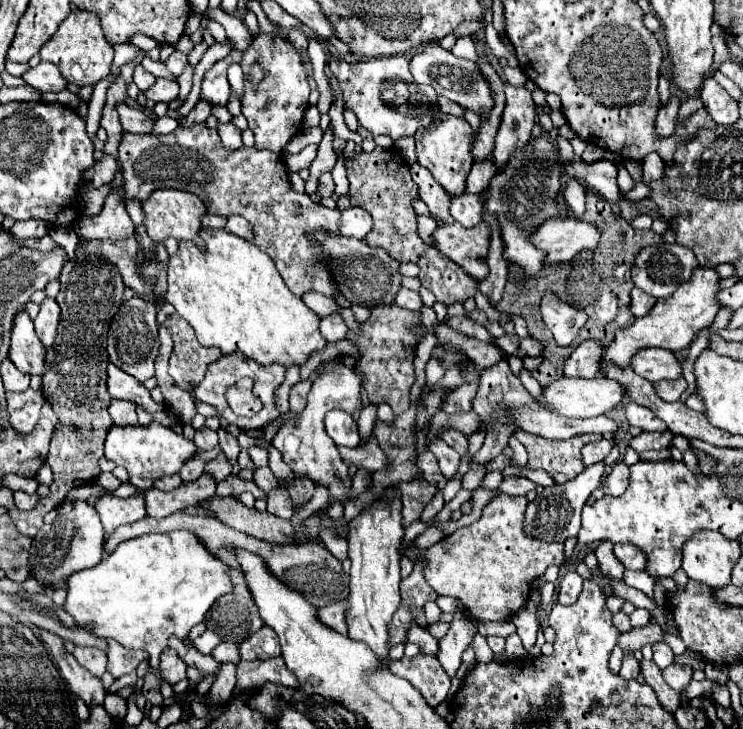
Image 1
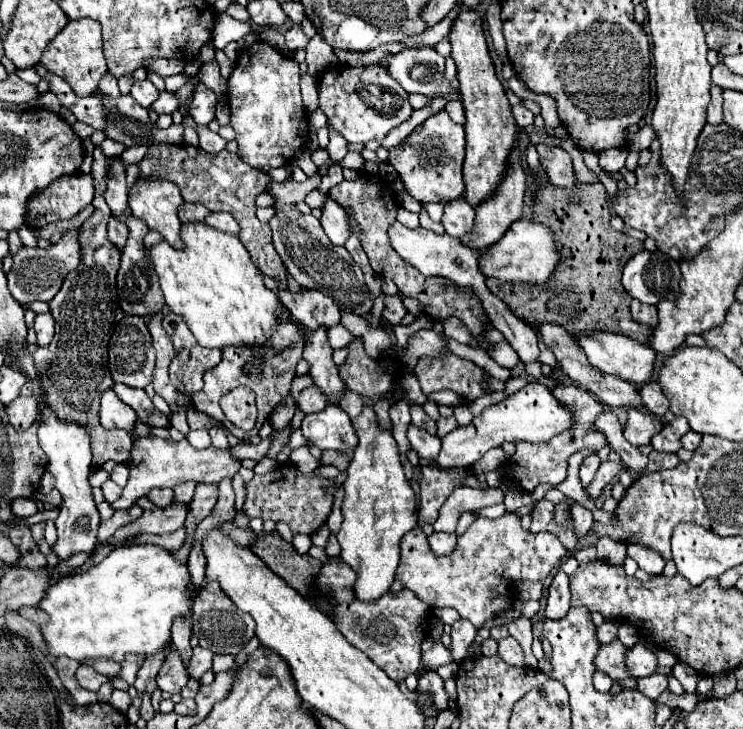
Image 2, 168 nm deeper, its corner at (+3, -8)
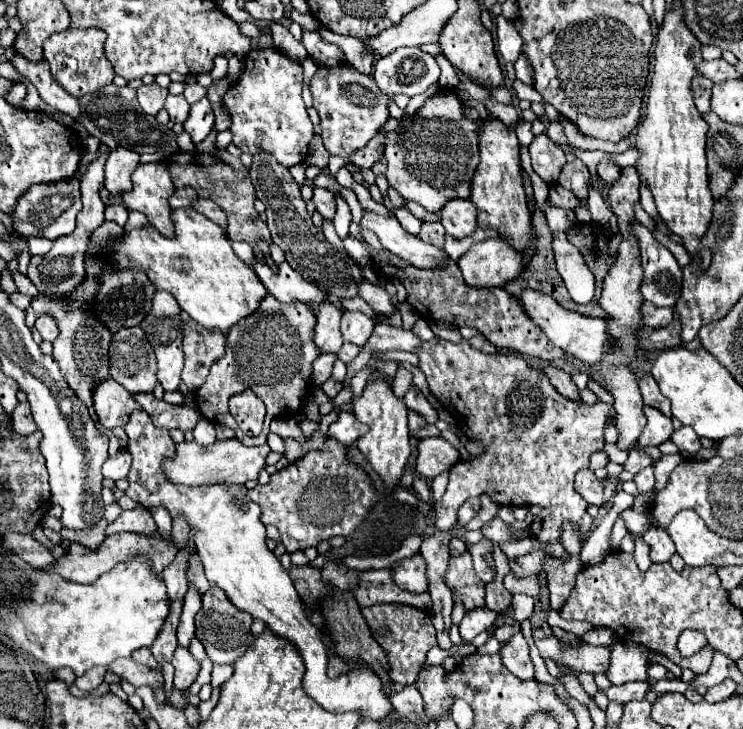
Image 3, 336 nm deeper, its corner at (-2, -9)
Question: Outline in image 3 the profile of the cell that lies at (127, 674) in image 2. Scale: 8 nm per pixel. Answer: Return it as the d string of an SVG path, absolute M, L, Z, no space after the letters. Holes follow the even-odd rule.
M140 648L140 650L136 650L136 652L132 654L132 658L134 658L138 664L148 666L150 670L156 670L156 668L158 668L156 660L154 660L154 658L152 658L152 654L150 654L150 648Z

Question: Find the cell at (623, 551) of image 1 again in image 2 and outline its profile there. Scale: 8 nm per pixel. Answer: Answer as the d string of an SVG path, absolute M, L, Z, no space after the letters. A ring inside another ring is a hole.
M629 543L629 545L627 545L627 555L629 555L631 559L635 559L637 565L639 565L643 571L647 571L649 575L653 575L653 573L657 573L657 571L663 571L663 567L665 567L665 559L663 559L655 549L651 551L647 545Z

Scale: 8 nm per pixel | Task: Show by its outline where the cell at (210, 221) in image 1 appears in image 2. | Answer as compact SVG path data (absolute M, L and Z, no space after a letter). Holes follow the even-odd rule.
M185 203L181 209L179 209L179 219L185 223L185 221L203 221L207 217L207 209L205 205L201 203Z

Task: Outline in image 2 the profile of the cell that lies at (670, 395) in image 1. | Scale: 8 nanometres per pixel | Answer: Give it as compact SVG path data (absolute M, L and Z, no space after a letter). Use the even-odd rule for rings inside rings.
M653 379L649 383L645 383L641 389L639 389L639 395L641 395L641 401L643 405L655 413L655 415L665 415L669 411L669 405L667 405L667 397L663 397L663 391L659 389L659 383Z

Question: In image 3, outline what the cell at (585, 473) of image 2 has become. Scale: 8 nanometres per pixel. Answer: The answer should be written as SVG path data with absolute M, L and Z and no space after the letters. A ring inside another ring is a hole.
M584 468L576 474L576 492L588 502L588 504L602 504L602 482L596 478L596 474L590 468Z

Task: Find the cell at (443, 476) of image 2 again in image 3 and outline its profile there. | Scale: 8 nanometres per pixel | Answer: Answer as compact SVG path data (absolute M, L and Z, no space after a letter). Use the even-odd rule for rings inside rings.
M434 338L430 342L424 342L420 352L416 354L420 358L420 370L426 374L426 380L430 384L430 392L454 416L454 420L460 422L462 434L466 434L468 438L476 438L486 446L486 452L482 456L474 458L470 464L456 464L450 470L450 480L444 496L432 504L434 526L438 530L452 528L456 524L456 512L464 500L488 494L494 502L504 506L540 506L542 512L530 524L530 532L542 542L560 540L560 530L564 522L578 526L578 530L586 536L594 520L586 512L588 503L580 498L580 494L574 492L574 474L580 468L588 466L588 458L592 452L604 448L604 428L608 422L614 422L614 408L604 402L572 402L570 398L564 398L548 382L548 378L542 372L534 370L524 358L502 352L496 356L488 356L480 350L474 350L468 340L452 344L448 340Z

